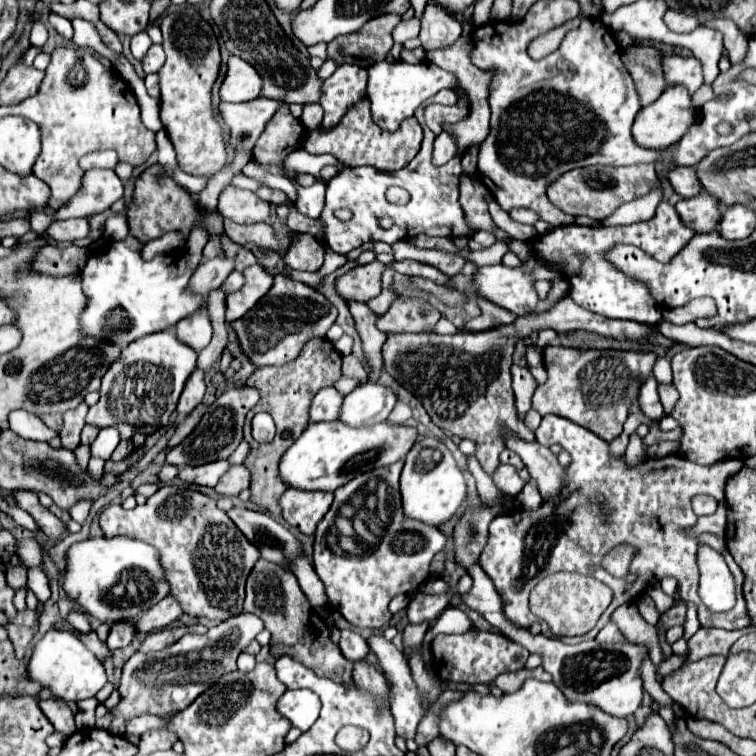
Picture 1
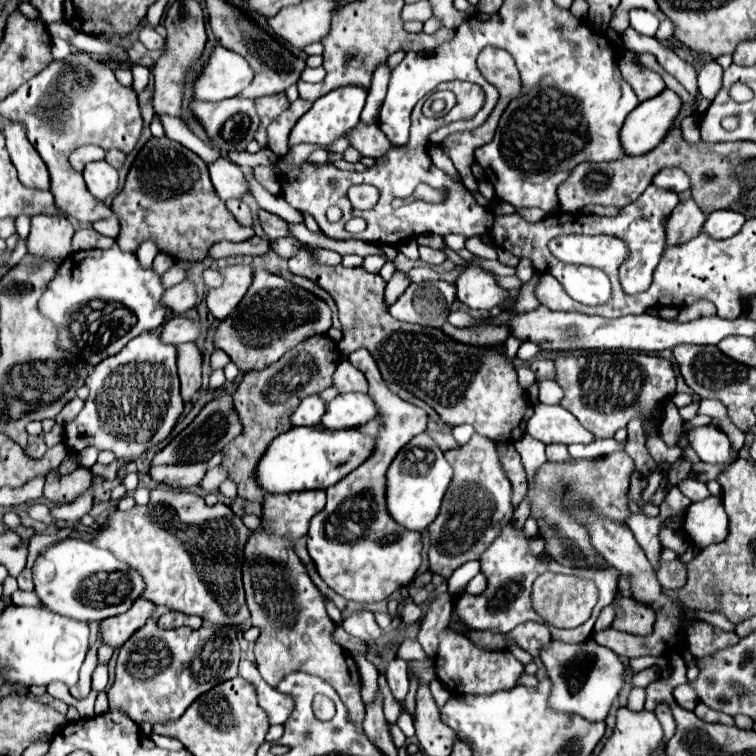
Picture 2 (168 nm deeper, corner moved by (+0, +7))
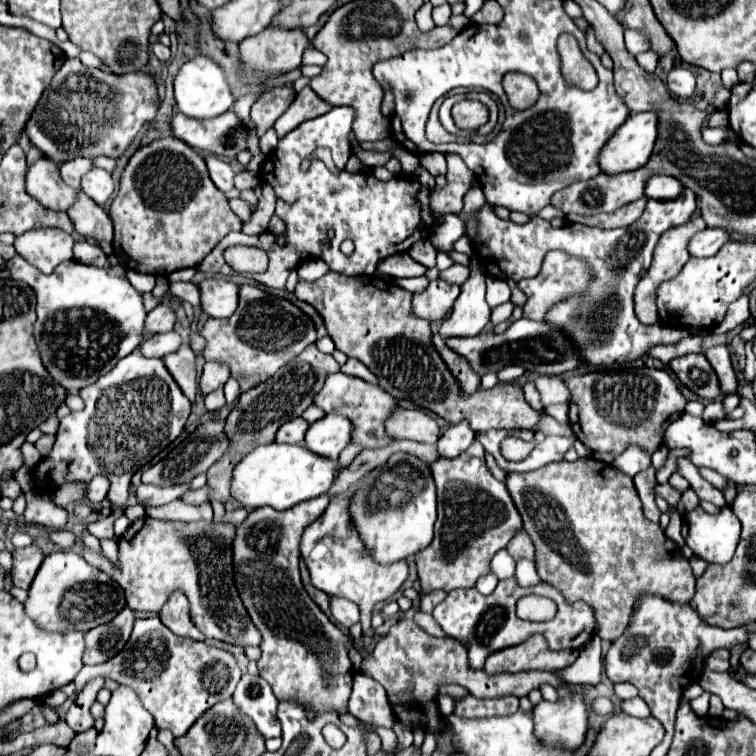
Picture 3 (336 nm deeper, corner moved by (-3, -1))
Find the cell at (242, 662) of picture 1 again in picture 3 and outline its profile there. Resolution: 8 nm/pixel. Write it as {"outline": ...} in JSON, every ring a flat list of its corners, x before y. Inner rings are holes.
{"outline":[[242,674,238,686,232,694,232,700,242,714,246,714,254,720,258,732,266,740,282,734,280,720,276,718,278,700,272,694,272,688,266,684,264,678]]}

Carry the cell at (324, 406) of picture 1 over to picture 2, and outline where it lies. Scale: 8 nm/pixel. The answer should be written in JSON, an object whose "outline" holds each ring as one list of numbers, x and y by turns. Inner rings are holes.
{"outline":[[313,394,313,396,307,396,305,400,301,400,301,404,293,412,291,420,295,426,319,426,325,410,327,410,327,402,321,400,317,394]]}

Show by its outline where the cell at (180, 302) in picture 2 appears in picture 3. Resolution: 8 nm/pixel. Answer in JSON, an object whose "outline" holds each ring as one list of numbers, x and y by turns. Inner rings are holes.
{"outline":[[158,304,158,306,156,306,152,312,148,312,148,316,146,316,142,338,150,338,150,336,154,336,154,334,168,332,168,330,172,330,174,322,176,322,176,314,172,312,172,308,166,306,166,304]]}

